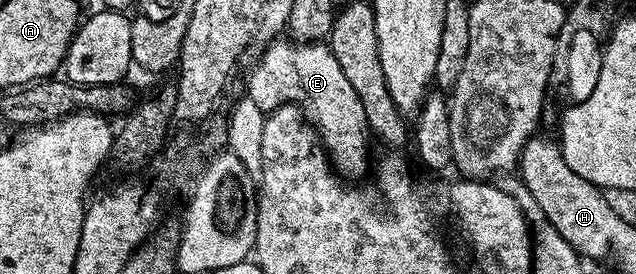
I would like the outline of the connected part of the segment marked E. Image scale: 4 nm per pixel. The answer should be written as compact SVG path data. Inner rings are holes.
M273 39L266 44L269 46L254 63L244 92L266 115L281 105L297 106L304 113L305 120L317 130L334 170L342 174L355 172L365 161L371 130L363 103L359 103L359 95L355 95L347 75L343 75L339 59L335 59L325 43L297 44L290 39L281 40Z

